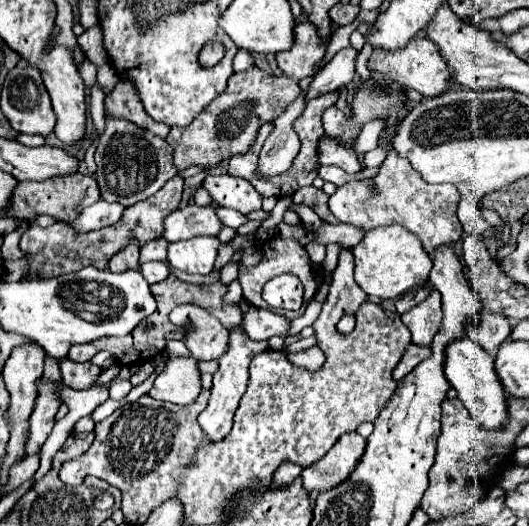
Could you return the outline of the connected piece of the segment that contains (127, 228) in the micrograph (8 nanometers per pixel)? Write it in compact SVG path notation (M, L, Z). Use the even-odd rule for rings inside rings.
M173 177L169 179L169 185L165 185L165 189L157 191L155 195L151 195L149 199L131 205L125 209L121 221L117 225L109 225L105 229L99 231L89 231L89 233L75 233L75 229L67 223L57 221L55 225L43 229L37 225L31 225L19 243L19 249L25 253L25 259L29 261L30 270L23 280L28 280L30 276L37 275L37 279L51 279L51 277L59 277L71 271L79 271L87 265L95 267L95 269L105 269L109 259L113 255L117 255L119 251L123 251L131 241L137 241L139 247L147 245L149 241L155 241L159 237L163 237L163 221L169 213L173 213L175 209L179 209L179 203L183 199L183 177Z

